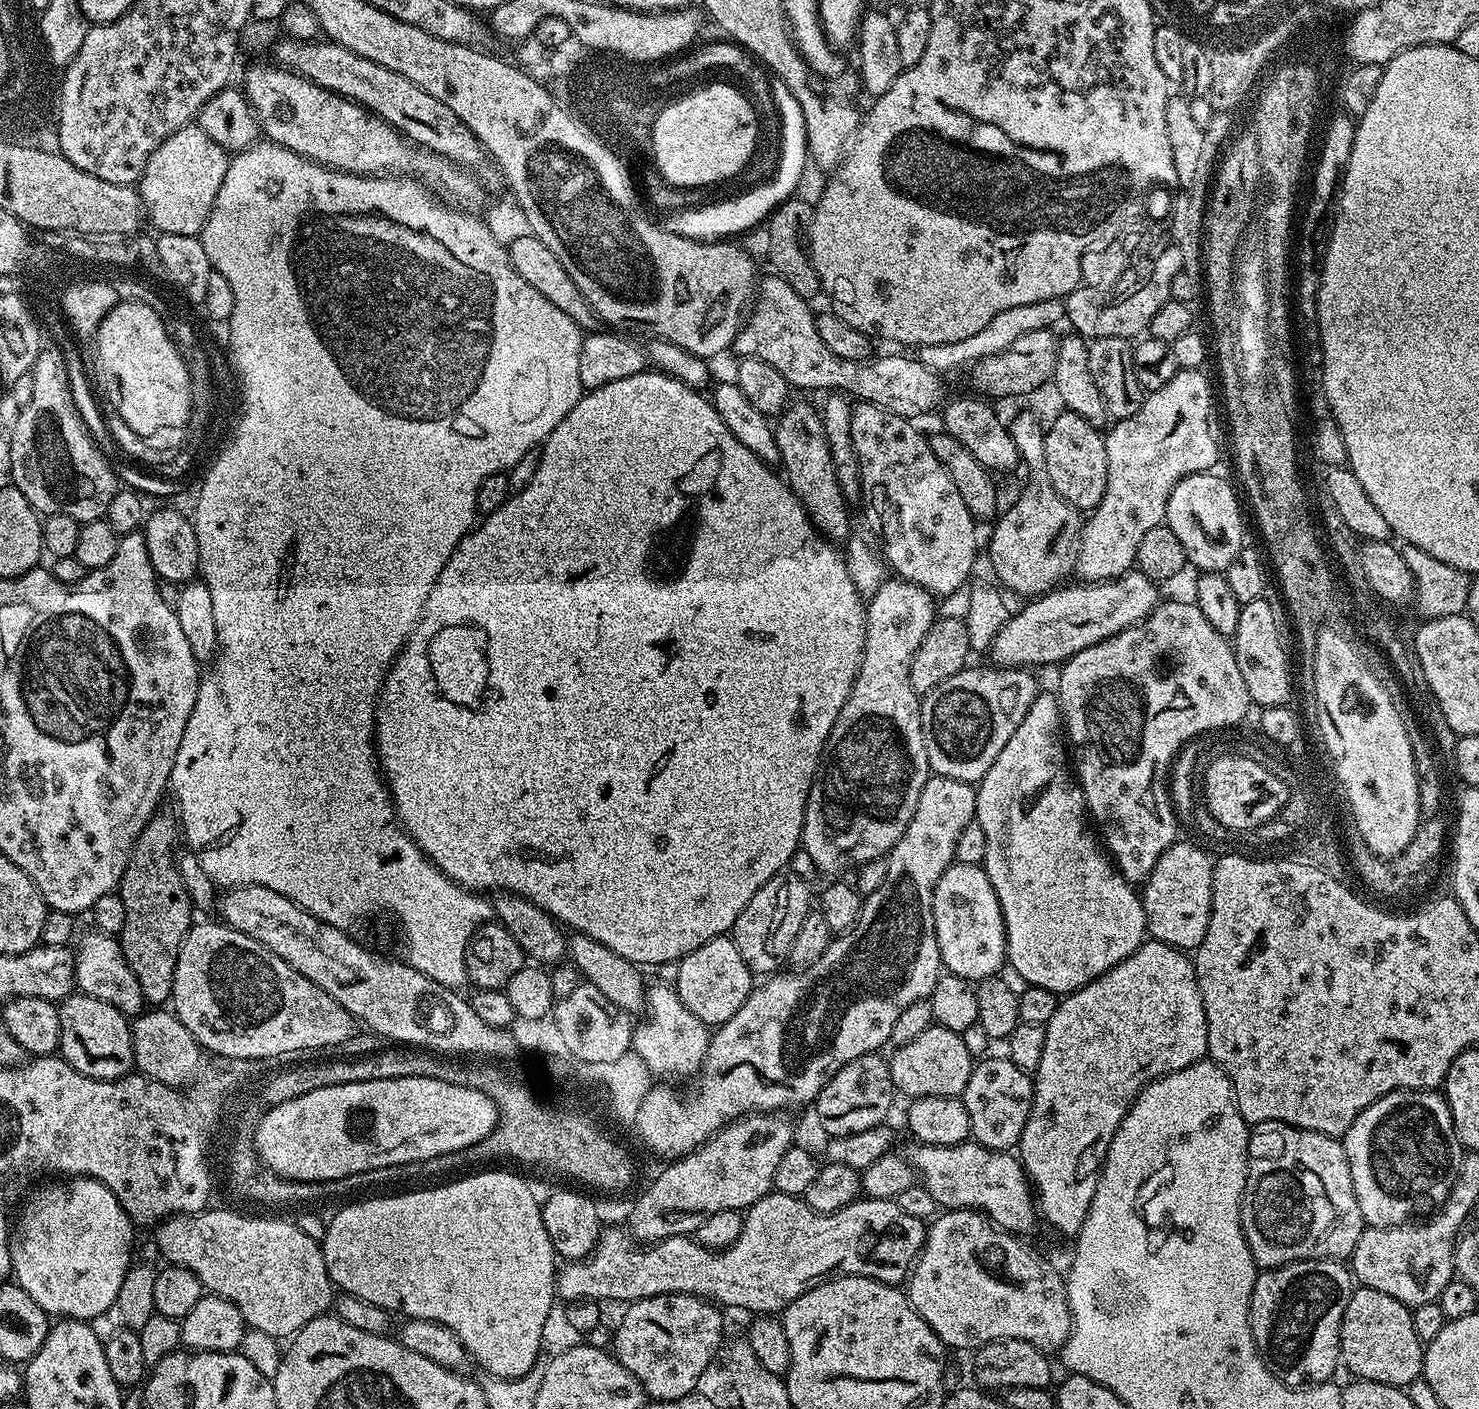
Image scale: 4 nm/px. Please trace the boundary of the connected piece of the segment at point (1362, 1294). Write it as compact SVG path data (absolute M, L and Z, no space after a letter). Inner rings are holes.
M1360 1286L1353 1291L1340 1327L1340 1359L1353 1377L1404 1388L1421 1379L1424 1350L1414 1332L1411 1308L1398 1298L1390 1298L1390 1294L1378 1294L1378 1290Z

